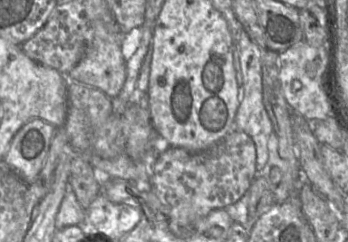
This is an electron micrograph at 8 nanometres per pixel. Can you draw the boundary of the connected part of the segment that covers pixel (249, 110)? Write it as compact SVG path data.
M242 32L238 41L240 68L242 71L242 96L234 121L234 130L249 135L256 147L256 167L260 171L268 160L268 140L273 133L273 125L263 104L261 50L250 39L246 32Z

